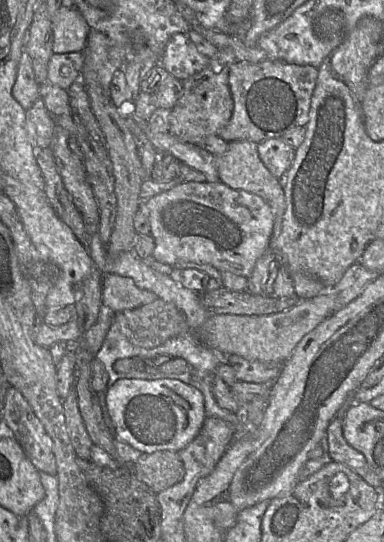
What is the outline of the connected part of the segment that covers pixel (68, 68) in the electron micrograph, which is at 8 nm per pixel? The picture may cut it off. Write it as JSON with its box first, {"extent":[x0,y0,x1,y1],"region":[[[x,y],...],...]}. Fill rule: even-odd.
{"extent":[47,52,83,90],"region":[[[83,52],[53,53],[47,67],[48,81],[68,90],[73,83],[81,78],[83,64]]]}

